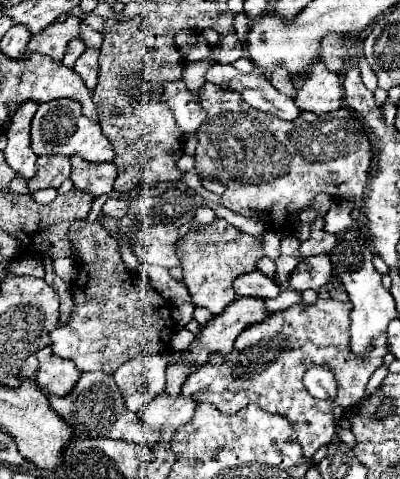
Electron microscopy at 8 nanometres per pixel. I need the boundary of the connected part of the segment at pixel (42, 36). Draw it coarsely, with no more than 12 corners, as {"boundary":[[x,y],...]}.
{"boundary":[[68,16],[34,34],[24,56],[40,52],[60,62],[80,34],[80,18]]}

